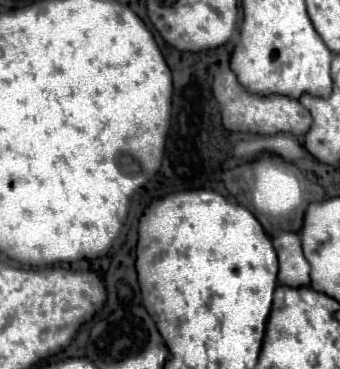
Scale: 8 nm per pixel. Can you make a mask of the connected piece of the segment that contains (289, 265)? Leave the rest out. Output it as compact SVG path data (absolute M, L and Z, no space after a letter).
M282 232L274 240L274 250L278 254L278 280L284 286L300 288L310 284L310 264L306 262L300 246L300 238L292 232Z

